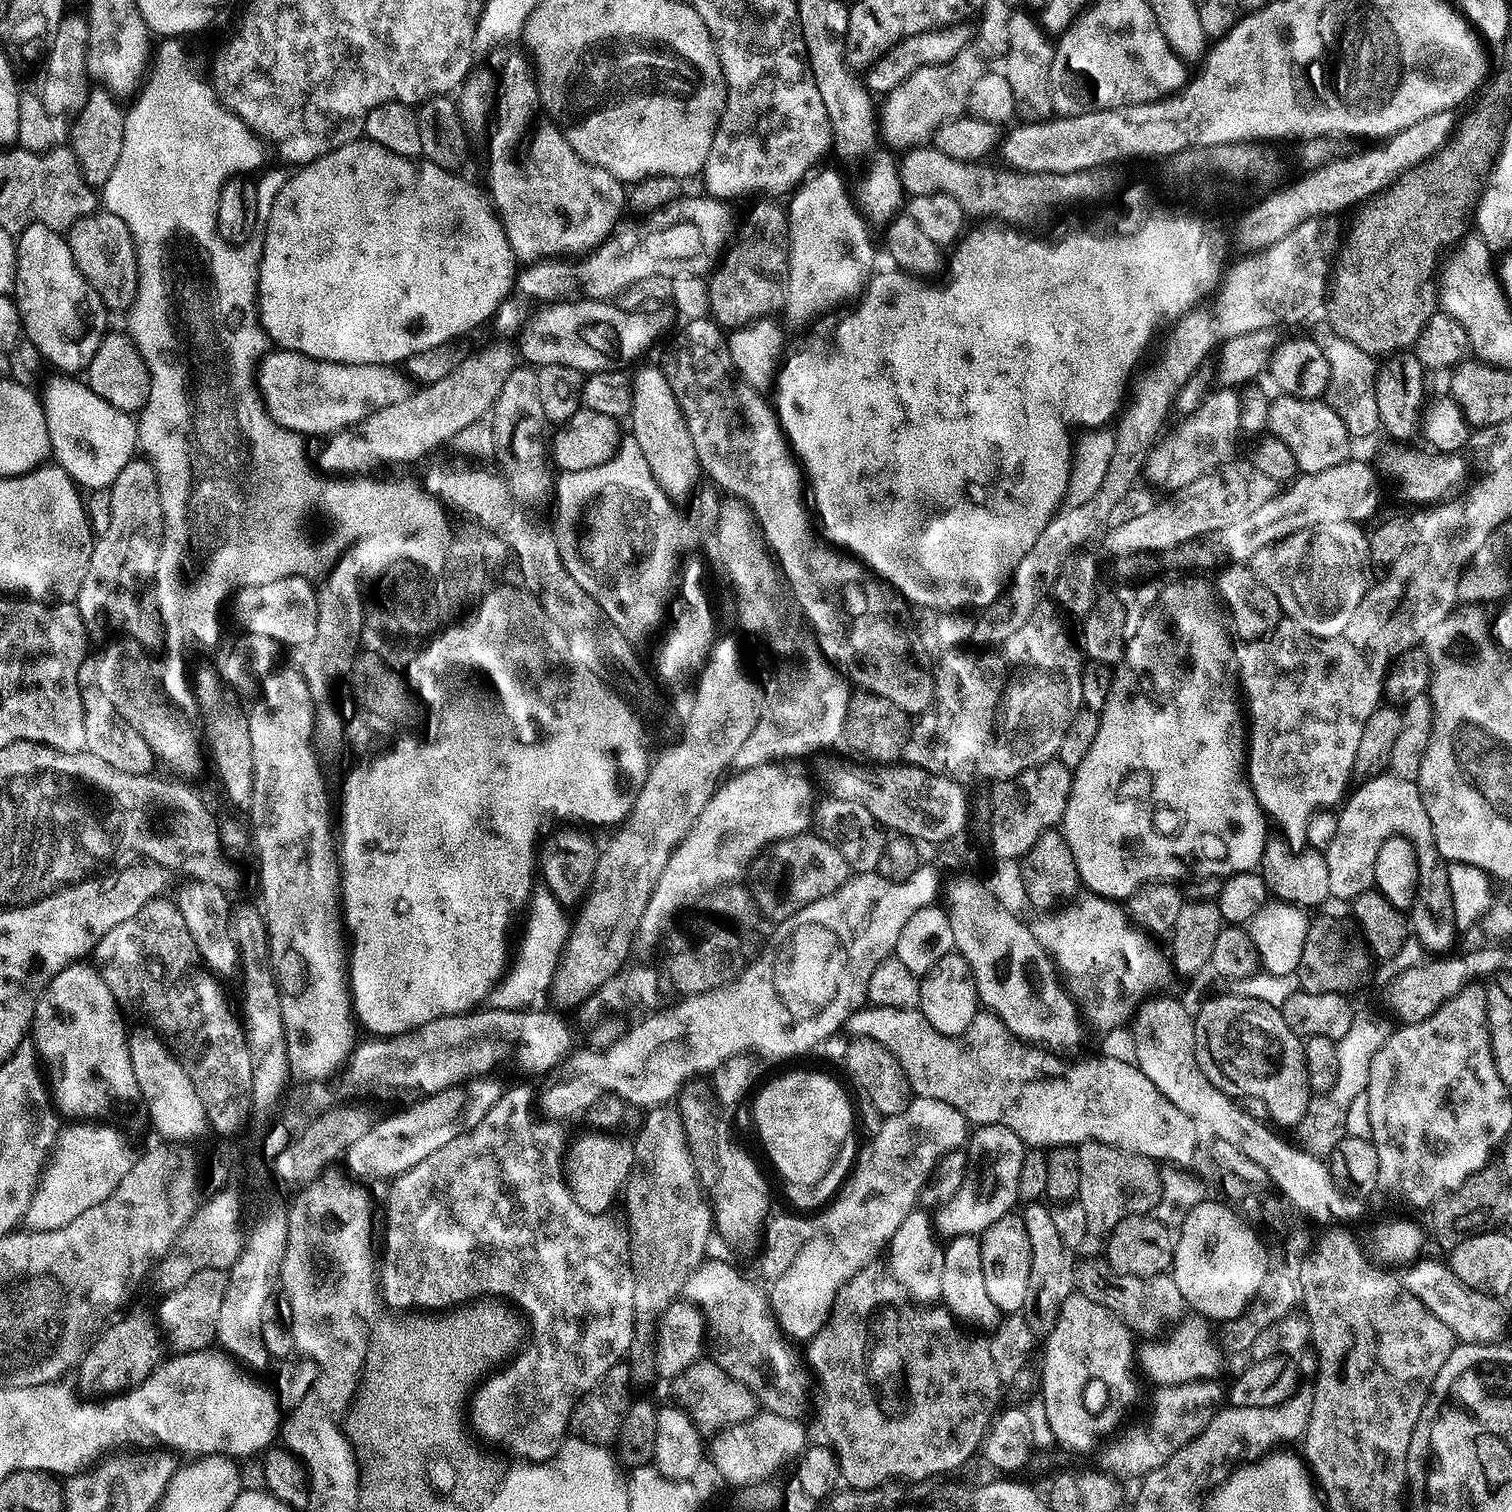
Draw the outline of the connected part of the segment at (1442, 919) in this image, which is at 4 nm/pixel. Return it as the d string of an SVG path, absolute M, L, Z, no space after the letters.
M1381 774L1363 781L1364 784L1356 793L1349 795L1339 809L1340 817L1336 820L1336 829L1328 840L1328 848L1323 849L1326 858L1326 874L1330 874L1329 897L1351 902L1356 898L1352 894L1352 860L1356 860L1356 828L1368 828L1368 848L1372 848L1372 840L1376 844L1386 842L1391 836L1404 836L1414 846L1418 858L1418 882L1416 898L1410 909L1410 928L1428 948L1436 948L1440 944L1440 935L1444 928L1457 927L1452 895L1448 885L1448 869L1441 856L1434 830L1430 826L1430 814L1426 814L1426 806L1422 806L1420 785L1415 780L1403 780L1391 774Z

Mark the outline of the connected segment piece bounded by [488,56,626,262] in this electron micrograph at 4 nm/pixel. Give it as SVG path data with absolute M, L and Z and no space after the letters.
M512 56L509 58L508 61L504 64L504 74L499 76L498 78L498 100L500 96L500 102L497 104L495 103L494 106L494 116L496 112L497 120L496 120L496 130L492 134L492 146L490 148L490 152L488 154L488 160L490 162L488 168L488 188L490 191L492 191L492 196L490 195L491 203L494 205L494 211L497 216L500 217L500 225L506 230L506 238L510 242L510 246L512 247L513 254L516 256L517 261L520 262L540 262L543 261L545 258L576 258L579 257L581 254L587 254L592 251L593 248L597 248L599 244L602 244L604 242L604 239L607 238L607 236L612 235L614 229L621 223L620 215L623 214L623 212L626 212L626 188L621 181L615 180L613 176L610 175L609 172L606 172L602 170L601 168L595 168L592 164L585 164L581 161L580 156L574 154L572 147L569 146L564 140L564 136L561 135L559 131L554 126L547 126L548 128L535 128L534 125L532 125L532 115L535 114L535 112L538 112L538 97L536 95L536 86L534 83L534 76L531 72L529 63L524 59L524 61L518 57L518 56Z

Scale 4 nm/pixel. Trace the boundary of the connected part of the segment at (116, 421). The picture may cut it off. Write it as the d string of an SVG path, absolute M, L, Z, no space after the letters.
M68 374L53 377L42 392L42 405L55 463L81 489L111 489L122 466L137 455L136 420L100 398L83 379Z

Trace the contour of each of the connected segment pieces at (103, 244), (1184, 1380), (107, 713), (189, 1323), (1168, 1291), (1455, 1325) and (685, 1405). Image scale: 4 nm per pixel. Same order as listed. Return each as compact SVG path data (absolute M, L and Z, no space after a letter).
M107 210L91 212L88 216L82 216L73 221L72 227L67 229L66 239L70 246L70 254L74 258L74 266L78 266L82 278L86 278L86 282L90 282L98 298L102 298L104 307L109 310L131 308L132 299L136 296L136 247L122 218L118 218Z
M1188 1314L1188 1317L1185 1318L1184 1321L1181 1322L1180 1325L1177 1326L1176 1329L1173 1330L1172 1333L1169 1334L1168 1337L1165 1338L1165 1340L1156 1340L1160 1338L1152 1338L1149 1340L1152 1340L1149 1342L1149 1344L1144 1344L1141 1346L1139 1345L1138 1348L1138 1368L1140 1371L1140 1368L1142 1371L1145 1372L1146 1375L1149 1376L1150 1379L1153 1380L1153 1385L1156 1386L1163 1386L1165 1384L1188 1384L1192 1380L1211 1380L1213 1377L1215 1377L1217 1374L1216 1371L1220 1368L1220 1356L1222 1357L1221 1351L1218 1349L1217 1341L1214 1339L1214 1328L1209 1321L1205 1320L1203 1316L1199 1314Z
M86 658L82 666L78 666L78 690L82 698L82 722L86 728L86 750L94 754L94 758L102 758L102 762L110 762L114 770L122 770L126 774L146 776L153 771L154 757L143 740L142 735L132 730L118 716L113 704L102 694L101 684L98 682L96 660Z
M207 1268L206 1270L198 1270L198 1274L194 1274L194 1278L190 1278L190 1282L186 1282L186 1286L182 1286L176 1292L170 1293L163 1297L160 1303L160 1324L158 1320L158 1328L164 1331L164 1336L168 1339L168 1344L172 1347L173 1353L181 1352L198 1352L201 1348L209 1347L216 1340L216 1323L218 1322L218 1310L222 1310L222 1298L226 1294L226 1286L228 1285L228 1277L223 1268Z
M1100 1258L1100 1260L1084 1260L1081 1264L1077 1263L1074 1268L1074 1275L1078 1291L1086 1298L1090 1298L1094 1302L1106 1306L1106 1310L1114 1313L1126 1325L1128 1331L1133 1334L1139 1334L1139 1332L1152 1332L1148 1334L1159 1333L1156 1331L1159 1330L1164 1319L1167 1316L1174 1315L1179 1308L1183 1309L1185 1307L1184 1299L1178 1286L1172 1281L1171 1275L1168 1274L1152 1276L1149 1280L1143 1280L1137 1276L1118 1274L1108 1265L1107 1259Z
M1419 1261L1412 1267L1410 1277L1405 1278L1405 1289L1416 1298L1436 1318L1442 1321L1456 1336L1461 1344L1495 1344L1503 1341L1504 1331L1508 1328L1508 1316L1497 1297L1471 1290L1452 1272L1447 1263Z
M701 1358L691 1364L681 1376L671 1381L675 1403L688 1413L689 1419L696 1424L701 1434L715 1434L731 1424L741 1424L758 1411L758 1401L742 1382L730 1378L712 1359Z

